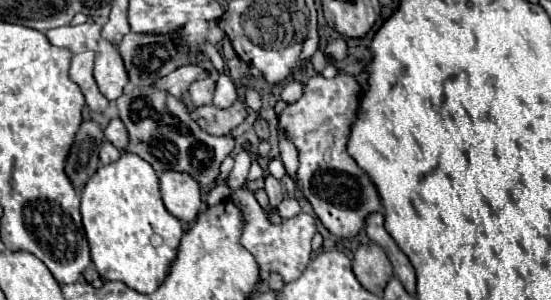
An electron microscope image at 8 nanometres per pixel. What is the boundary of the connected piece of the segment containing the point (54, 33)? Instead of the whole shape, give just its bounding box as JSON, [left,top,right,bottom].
[45,23,101,53]

